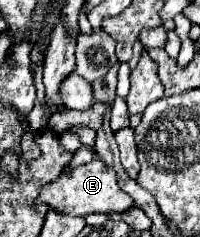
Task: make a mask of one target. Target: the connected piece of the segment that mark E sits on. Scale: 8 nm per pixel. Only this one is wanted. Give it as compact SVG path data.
M93 159L69 173L61 173L59 179L45 185L37 197L37 203L47 203L51 209L67 215L89 215L89 213L121 213L133 205L133 199L119 187L115 169L109 169L101 159Z

